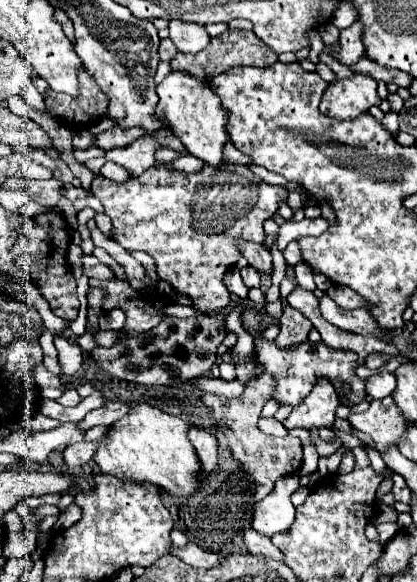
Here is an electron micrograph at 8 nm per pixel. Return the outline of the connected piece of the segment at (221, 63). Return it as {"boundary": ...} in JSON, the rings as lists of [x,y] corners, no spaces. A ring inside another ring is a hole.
{"boundary":[[[227,30],[221,36],[211,38],[211,42],[207,44],[207,48],[203,48],[197,54],[183,54],[177,52],[175,58],[171,60],[171,68],[183,68],[187,74],[201,78],[201,80],[209,80],[211,76],[233,68],[233,66],[271,66],[277,62],[277,54],[263,44],[263,40],[259,40],[253,32],[249,30]]]}

